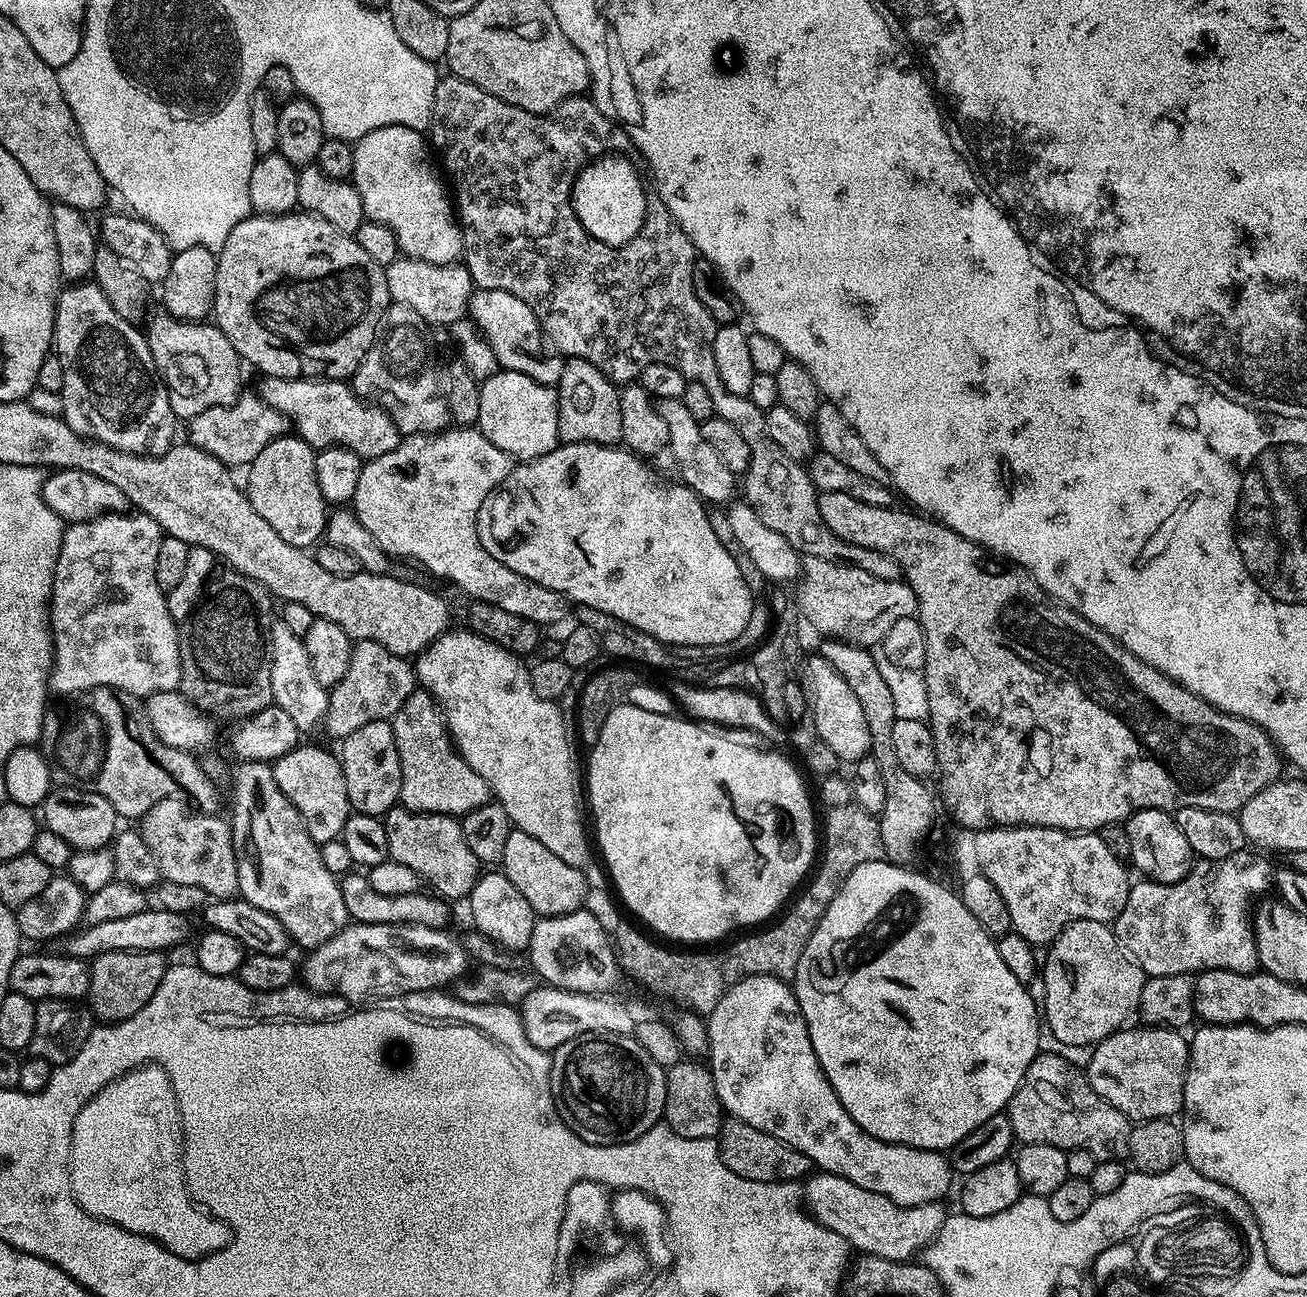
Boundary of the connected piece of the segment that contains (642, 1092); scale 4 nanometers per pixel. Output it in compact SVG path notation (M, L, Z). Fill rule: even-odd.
M589 1034L579 1036L551 1053L552 1073L548 1081L552 1087L552 1097L556 1103L562 1122L578 1138L591 1144L621 1144L634 1142L646 1134L655 1124L661 1123L664 1107L666 1106L666 1069L658 1066L646 1050L631 1036L605 1036Z

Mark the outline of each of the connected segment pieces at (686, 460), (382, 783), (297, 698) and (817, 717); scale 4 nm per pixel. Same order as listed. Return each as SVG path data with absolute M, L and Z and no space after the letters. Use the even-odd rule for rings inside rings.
M666 398L659 401L657 408L670 430L668 448L670 453L672 452L673 458L680 463L679 479L709 505L727 505L729 503L727 500L735 492L737 495L738 476L737 473L730 470L730 466L726 466L726 462L722 462L722 458L718 458L714 446L710 446L710 442L706 442L706 438L702 438L700 421L692 417L690 410L686 410L683 399Z
M387 720L366 722L366 726L343 737L339 744L338 759L351 811L383 818L390 809L400 804L402 790L402 762L398 758L398 746L394 746L391 723Z
M283 622L272 625L270 633L270 690L272 691L273 705L280 707L294 720L297 729L302 734L320 724L328 713L329 689L323 688L314 678L314 666L310 666L310 654L306 654L306 646L303 639L290 634Z
M813 654L809 660L807 657L803 661L802 672L808 689L810 724L816 727L815 739L826 742L830 750L838 754L840 761L848 766L869 755L872 750L870 729L866 726L862 705L851 692L850 685L843 680L842 674L838 674L838 670L834 670L834 666L830 666L830 662L819 654Z

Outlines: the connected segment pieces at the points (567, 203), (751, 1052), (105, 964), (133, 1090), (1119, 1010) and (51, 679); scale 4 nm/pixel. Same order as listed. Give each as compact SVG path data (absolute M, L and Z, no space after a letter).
M451 74L445 75L445 77L445 80L444 77L437 79L436 89L434 90L430 140L435 147L436 144L440 148L445 147L445 169L443 168L443 171L446 176L446 171L448 171L449 177L447 176L447 179L450 181L450 188L454 193L454 208L458 213L458 223L464 243L462 263L467 268L468 273L472 275L473 285L477 289L506 290L510 294L522 298L522 302L526 302L526 306L530 306L530 310L534 310L534 314L540 323L541 332L544 333L550 341L551 347L559 355L565 358L582 358L586 362L598 366L598 370L602 370L602 374L609 376L617 385L623 386L635 381L642 369L654 362L666 362L666 366L674 366L674 370L678 370L687 380L702 382L702 386L714 402L716 416L730 422L730 426L734 426L734 430L738 430L738 434L742 434L744 447L748 449L748 467L742 476L742 496L744 492L743 499L756 511L758 518L762 518L762 522L766 522L766 526L770 526L770 530L782 534L782 538L786 538L786 542L790 542L790 546L794 546L794 550L799 552L801 557L826 558L826 562L854 566L858 570L866 570L866 574L874 574L874 578L882 578L883 580L901 579L902 569L894 558L890 558L878 550L870 550L866 546L854 546L833 534L830 526L826 526L826 522L822 522L822 514L818 514L818 493L816 487L812 485L812 477L809 476L807 467L799 460L786 458L786 454L782 454L782 450L778 450L774 438L770 438L766 434L765 409L754 406L754 402L750 402L747 396L739 396L732 393L731 390L726 390L726 385L722 383L722 378L718 374L718 365L714 362L714 338L718 325L716 319L710 314L710 310L706 310L706 306L702 306L702 302L698 302L698 294L694 294L692 271L696 265L698 253L695 246L690 242L690 238L682 230L682 226L678 226L676 219L666 210L662 198L655 194L648 196L647 212L640 233L628 244L620 247L612 247L595 240L580 224L572 205L573 180L576 179L576 176L579 175L586 164L584 144L594 143L596 140L596 124L603 125L605 123L602 110L598 110L598 106L592 103L591 99L584 96L575 96L570 100L564 100L554 111L547 114L527 112L518 106L510 106L506 102L494 98L494 94L486 94L486 90L478 90L478 86L474 86L462 78Z
M747 976L745 980L738 981L720 999L718 1006L714 1006L714 1010L707 1013L706 1027L708 1029L706 1053L708 1052L709 1056L707 1059L710 1061L714 1086L718 1090L718 1098L722 1102L725 1113L729 1117L746 1122L750 1126L754 1126L754 1130L762 1130L766 1134L770 1134L774 1138L778 1138L782 1142L794 1146L794 1150L806 1154L806 1158L810 1158L813 1165L819 1171L829 1172L835 1176L846 1178L850 1182L854 1182L854 1186L862 1186L862 1190L874 1190L874 1194L882 1194L886 1198L890 1198L890 1202L894 1202L899 1208L934 1204L945 1199L943 1196L947 1194L948 1187L951 1186L952 1179L954 1179L952 1165L949 1157L945 1153L931 1152L930 1150L922 1150L921 1148L911 1148L910 1146L902 1146L901 1144L882 1144L878 1138L865 1136L864 1131L858 1128L854 1121L849 1120L847 1114L844 1113L842 1102L838 1102L838 1094L834 1094L834 1090L830 1086L826 1074L820 1068L818 1054L814 1054L814 1046L810 1046L810 1034L806 1030L806 1018L802 1018L802 1010L796 1001L796 993L785 981L774 978L773 976Z
M114 952L104 953L91 961L92 969L88 996L90 1008L101 1021L115 1022L125 1020L142 1006L146 1006L162 982L163 974L169 968L169 961L164 961L165 953L161 952Z
M144 1064L125 1072L100 1090L75 1116L68 1155L70 1186L79 1208L93 1219L153 1235L182 1256L200 1257L204 1252L212 1252L212 1248L220 1248L228 1240L228 1232L220 1224L208 1224L208 1220L197 1216L185 1199L174 1094L167 1073L156 1064Z
M1079 920L1073 924L1068 924L1057 934L1055 940L1047 945L1046 952L1048 957L1042 960L1042 980L1044 976L1044 1000L1042 996L1042 1020L1052 1031L1052 1036L1060 1044L1065 1044L1068 1048L1084 1048L1087 1044L1096 1044L1099 1040L1104 1040L1092 1052L1092 1057L1088 1060L1088 1068L1086 1067L1086 1075L1092 1089L1100 1095L1101 1100L1110 1102L1110 1106L1114 1106L1124 1116L1133 1122L1143 1122L1145 1120L1166 1120L1175 1117L1177 1113L1184 1107L1184 1087L1186 1086L1186 1074L1188 1073L1188 1046L1189 1041L1186 1039L1183 1031L1175 1028L1165 1028L1163 1026L1139 1026L1133 1032L1116 1032L1128 1020L1128 1015L1135 1013L1140 1006L1142 998L1142 986L1145 982L1144 971L1137 966L1135 960L1124 951L1116 941L1116 935L1112 933L1109 925L1102 922L1094 922L1093 920Z
M121 510L121 511L106 511L99 516L95 516L92 519L78 521L76 523L69 523L64 529L64 535L60 538L60 553L56 559L56 569L52 575L52 598L48 601L48 627L52 633L52 643L54 645L52 649L52 659L54 661L49 673L47 686L53 693L56 692L60 696L72 696L75 697L77 694L83 694L88 692L92 688L110 688L120 694L127 694L132 698L147 698L152 696L156 692L174 692L180 687L180 630L178 627L178 621L170 614L168 609L168 597L158 586L158 578L154 578L154 566L158 562L158 546L162 546L164 541L164 531L158 526L158 522L154 522L154 518L150 518L144 512L138 512L135 510Z

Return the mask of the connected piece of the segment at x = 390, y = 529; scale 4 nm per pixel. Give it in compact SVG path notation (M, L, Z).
M448 426L439 432L433 432L427 436L404 436L401 439L399 447L390 450L390 454L382 454L378 458L367 461L361 467L358 474L358 487L354 489L350 501L351 511L355 512L358 522L362 522L362 526L372 535L374 542L384 551L385 556L404 560L413 560L416 564L421 564L426 571L432 576L437 576L440 580L449 580L454 587L460 592L465 592L469 597L469 601L490 602L494 606L502 606L502 610L506 610L509 614L518 614L518 618L530 618L530 622L541 626L547 624L556 624L559 620L564 620L570 616L570 601L565 596L558 594L554 590L550 590L546 586L542 586L538 582L530 582L530 578L522 578L522 574L514 574L514 570L510 570L506 566L502 566L502 562L498 562L486 549L482 546L482 542L478 538L478 530L476 529L475 512L480 509L482 502L486 502L486 498L495 490L505 478L512 473L514 461L502 450L498 450L498 446L494 446L494 442L490 442L490 438L486 438L476 426Z

